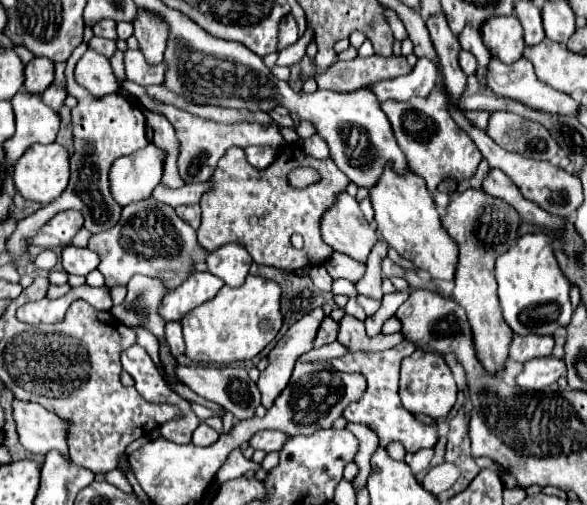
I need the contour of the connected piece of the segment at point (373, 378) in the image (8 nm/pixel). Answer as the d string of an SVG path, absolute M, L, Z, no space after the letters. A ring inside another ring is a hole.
M401 341L397 347L381 353L347 353L343 357L333 359L331 365L346 373L357 372L367 375L365 395L343 411L343 417L347 419L347 423L363 423L369 429L373 429L379 437L379 447L387 447L391 441L399 441L405 447L405 451L415 453L423 447L433 447L437 443L437 429L435 425L423 425L421 421L417 421L409 411L403 409L399 401L399 395L397 395L399 363L411 353L413 353L413 345L409 345L409 341Z

